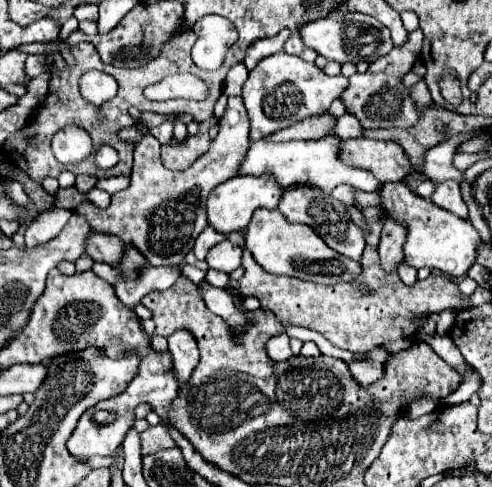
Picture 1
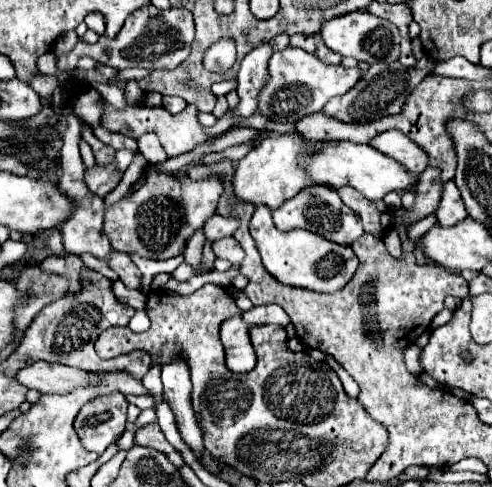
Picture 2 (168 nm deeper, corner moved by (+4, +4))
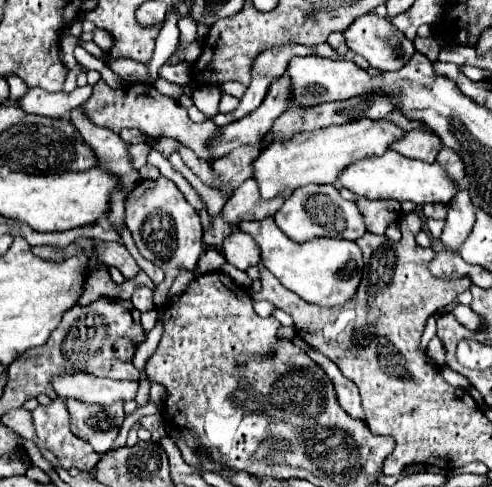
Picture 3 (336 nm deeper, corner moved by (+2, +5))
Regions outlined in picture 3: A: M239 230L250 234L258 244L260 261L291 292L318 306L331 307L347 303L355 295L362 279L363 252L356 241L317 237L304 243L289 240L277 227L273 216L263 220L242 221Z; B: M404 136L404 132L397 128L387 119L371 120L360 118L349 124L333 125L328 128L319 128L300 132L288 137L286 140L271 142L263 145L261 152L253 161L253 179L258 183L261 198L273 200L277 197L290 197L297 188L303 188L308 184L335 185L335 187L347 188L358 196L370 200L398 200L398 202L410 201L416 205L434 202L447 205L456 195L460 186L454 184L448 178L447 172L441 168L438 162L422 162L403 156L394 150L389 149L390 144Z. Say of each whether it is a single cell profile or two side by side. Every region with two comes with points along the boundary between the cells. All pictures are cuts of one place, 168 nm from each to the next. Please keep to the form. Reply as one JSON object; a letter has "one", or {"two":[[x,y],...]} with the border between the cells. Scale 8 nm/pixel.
{"A":"one","B":{"two":[[388,149],[381,155],[369,155],[349,163],[339,172],[334,182],[335,184]]}}

